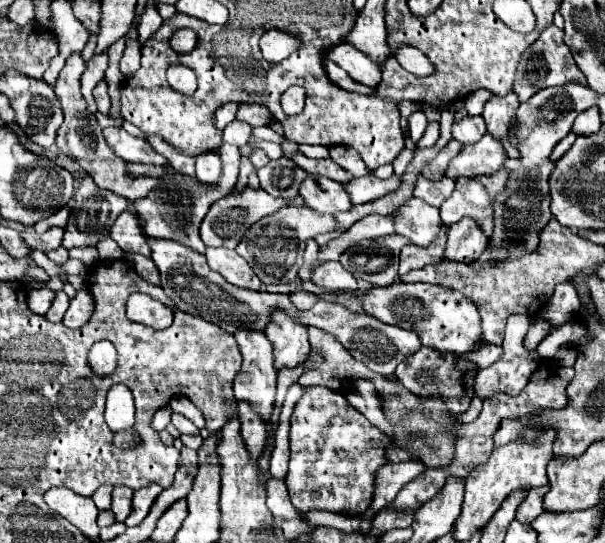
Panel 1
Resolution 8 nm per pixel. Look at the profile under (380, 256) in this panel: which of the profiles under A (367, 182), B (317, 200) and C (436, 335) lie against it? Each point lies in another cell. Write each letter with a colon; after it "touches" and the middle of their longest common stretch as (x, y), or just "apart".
A: apart
B: apart
C: touches (382, 286)

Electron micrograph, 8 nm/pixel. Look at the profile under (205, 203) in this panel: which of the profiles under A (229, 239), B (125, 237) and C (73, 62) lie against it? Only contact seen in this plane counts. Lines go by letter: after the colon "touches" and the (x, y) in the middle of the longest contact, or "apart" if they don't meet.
A: touches (206, 214)
B: touches (139, 221)
C: touches (143, 196)

